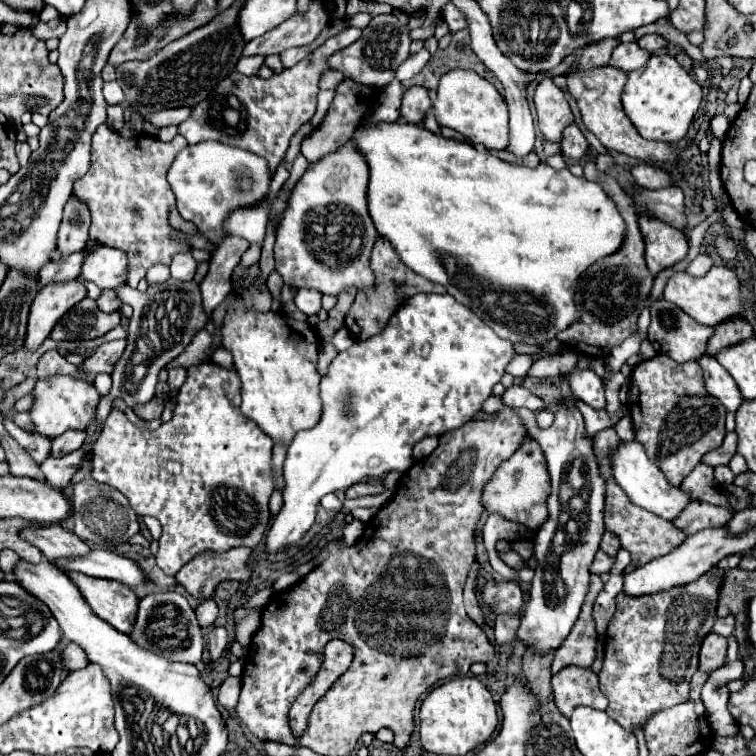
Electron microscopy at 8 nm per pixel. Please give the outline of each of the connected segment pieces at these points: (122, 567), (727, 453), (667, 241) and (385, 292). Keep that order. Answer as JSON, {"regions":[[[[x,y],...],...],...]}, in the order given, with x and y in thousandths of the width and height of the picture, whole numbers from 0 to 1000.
{"regions":[[[[119,726],[108,737],[95,739],[69,739],[69,747],[74,747],[85,758],[111,758],[119,763],[132,766],[151,766],[159,769],[175,779],[193,774],[188,753],[169,737],[159,737],[143,726]]],[[[963,573],[958,578],[958,586],[947,594],[947,597],[939,597],[937,602],[931,602],[931,612],[942,615],[942,618],[950,618],[950,615],[963,615],[963,610],[968,607],[968,602],[974,599],[974,586],[976,586],[976,578],[974,573]]],[[[844,287],[852,321],[854,321],[854,351],[862,364],[892,353],[910,335],[910,319],[892,300],[878,298],[873,290]]],[[[508,313],[497,316],[492,340],[489,340],[489,353],[495,358],[497,374],[495,374],[495,380],[474,382],[474,390],[463,406],[463,414],[458,414],[458,422],[455,422],[458,435],[463,435],[466,443],[474,448],[489,448],[497,440],[503,440],[508,435],[508,430],[513,427],[513,422],[521,417],[521,411],[529,401],[529,393],[545,393],[550,388],[558,388],[558,366],[550,364],[545,356],[540,356],[532,348],[532,343],[524,335],[524,329],[519,327],[519,321]]]]}

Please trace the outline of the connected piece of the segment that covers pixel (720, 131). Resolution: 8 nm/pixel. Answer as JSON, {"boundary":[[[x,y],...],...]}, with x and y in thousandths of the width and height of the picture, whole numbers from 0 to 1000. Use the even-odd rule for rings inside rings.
{"boundary":[[[956,149],[946,153],[939,164],[946,180],[952,185],[958,185],[960,176],[963,176],[963,171],[966,171],[967,159]]]}

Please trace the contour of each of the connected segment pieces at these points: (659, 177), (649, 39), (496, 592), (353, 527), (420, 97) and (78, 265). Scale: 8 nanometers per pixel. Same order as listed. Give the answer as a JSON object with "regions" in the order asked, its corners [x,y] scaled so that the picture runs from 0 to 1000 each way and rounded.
{"regions":[[[[847,216],[836,221],[836,234],[852,250],[873,250],[873,247],[889,245],[889,234],[878,224],[865,221],[860,216]]],[[[852,46],[844,57],[847,57],[847,62],[849,62],[849,65],[854,65],[854,67],[865,70],[865,67],[870,67],[870,65],[881,62],[881,60],[884,60],[884,52],[878,52],[876,46]]],[[[646,771],[638,779],[638,795],[643,803],[656,808],[656,813],[688,813],[688,806],[693,800],[690,779],[685,771]]],[[[468,687],[466,692],[458,694],[455,708],[452,708],[452,718],[455,718],[455,721],[468,721],[468,718],[476,713],[479,702],[481,702],[481,692],[474,689],[474,687]]],[[[542,115],[534,120],[532,128],[532,144],[529,144],[529,155],[537,163],[548,163],[548,165],[558,165],[563,149],[571,144],[571,134],[566,128],[566,120],[561,115]]],[[[111,332],[95,335],[90,340],[79,340],[79,345],[66,345],[61,348],[61,353],[56,353],[53,358],[53,380],[71,374],[71,372],[90,372],[106,364],[111,348]]]]}

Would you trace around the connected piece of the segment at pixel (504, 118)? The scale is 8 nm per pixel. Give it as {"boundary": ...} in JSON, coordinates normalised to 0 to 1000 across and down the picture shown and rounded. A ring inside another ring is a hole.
{"boundary":[[[601,91],[585,99],[574,149],[582,168],[595,168],[611,176],[627,192],[640,192],[646,200],[672,194],[672,142],[656,115],[627,94]]]}

